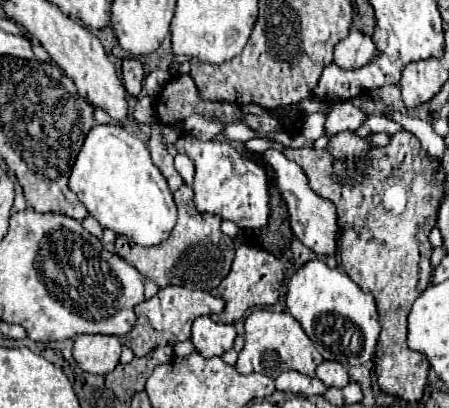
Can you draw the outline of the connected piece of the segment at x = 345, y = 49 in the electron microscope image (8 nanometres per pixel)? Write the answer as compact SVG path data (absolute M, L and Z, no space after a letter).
M352 28L350 34L334 46L334 64L340 68L360 68L374 56L378 56L378 52L372 38L358 32L356 28Z

